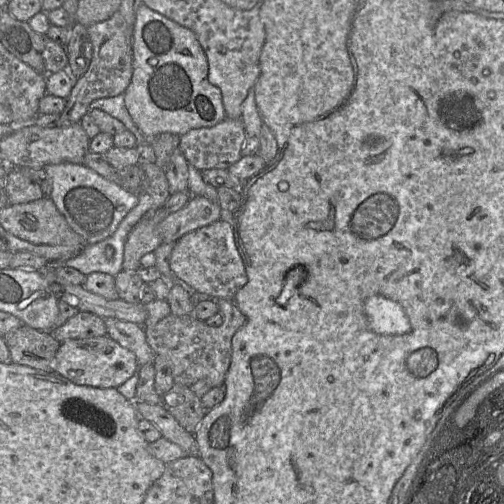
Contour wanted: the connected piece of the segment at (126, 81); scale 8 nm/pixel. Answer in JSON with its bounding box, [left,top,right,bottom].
[56,10,132,128]

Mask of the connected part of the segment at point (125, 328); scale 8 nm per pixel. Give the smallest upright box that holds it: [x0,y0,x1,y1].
[103,318,156,367]

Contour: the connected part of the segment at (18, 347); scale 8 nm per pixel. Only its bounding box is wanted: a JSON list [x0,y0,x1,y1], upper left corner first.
[3,326,60,371]

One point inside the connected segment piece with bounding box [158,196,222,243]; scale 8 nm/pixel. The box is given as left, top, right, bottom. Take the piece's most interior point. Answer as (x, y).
(200, 211)

